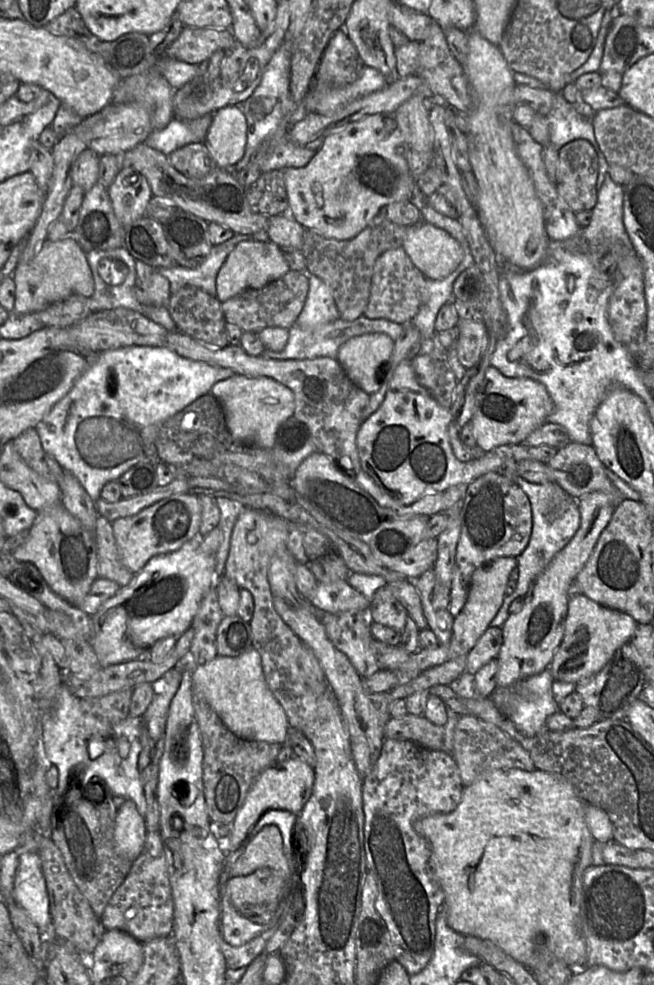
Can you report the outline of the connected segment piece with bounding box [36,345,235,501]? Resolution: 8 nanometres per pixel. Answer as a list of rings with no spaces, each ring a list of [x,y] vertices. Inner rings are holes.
[[[131,345],[109,349],[99,352],[96,355],[93,363],[76,380],[72,389],[62,399],[55,403],[46,416],[36,425],[36,430],[44,451],[53,457],[63,470],[71,472],[79,480],[89,496],[96,501],[100,498],[101,489],[106,483],[109,481],[117,481],[119,477],[132,466],[137,463],[157,463],[160,461],[158,460],[155,444],[160,425],[171,416],[185,409],[199,397],[209,393],[215,383],[230,378],[233,375],[235,375],[235,372],[229,368],[217,367],[186,358],[167,347]]]

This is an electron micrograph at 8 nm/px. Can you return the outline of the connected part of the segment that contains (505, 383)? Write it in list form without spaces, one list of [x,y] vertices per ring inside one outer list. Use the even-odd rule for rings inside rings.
[[[490,365],[477,391],[470,422],[477,445],[489,452],[498,447],[523,443],[553,411],[554,403],[541,382],[530,378],[509,378]]]

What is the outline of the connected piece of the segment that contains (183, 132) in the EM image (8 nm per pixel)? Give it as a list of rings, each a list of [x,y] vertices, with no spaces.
[[[210,115],[190,121],[173,118],[162,130],[153,131],[144,142],[169,156],[173,151],[188,144],[205,143],[212,122],[213,117]]]

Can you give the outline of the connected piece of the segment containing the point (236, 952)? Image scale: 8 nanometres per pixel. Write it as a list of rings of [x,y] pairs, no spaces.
[[[278,925],[262,932],[252,940],[238,947],[231,946],[222,939],[220,946],[226,961],[226,968],[238,969],[247,967],[256,957],[263,953],[267,941],[273,936]]]

